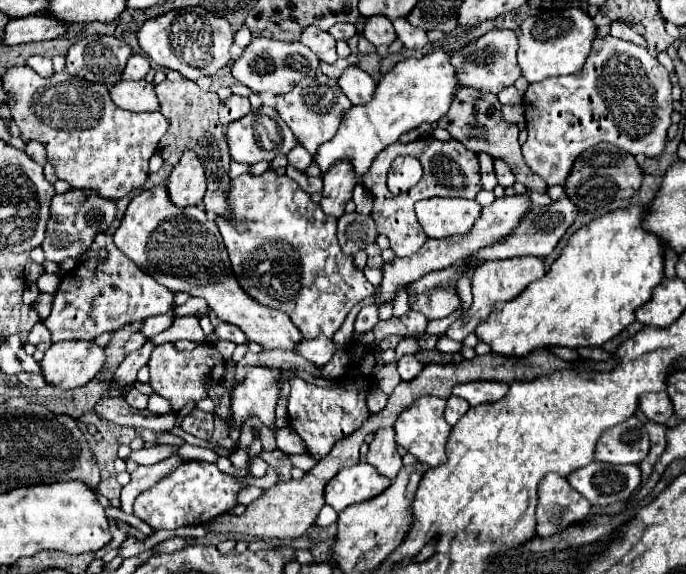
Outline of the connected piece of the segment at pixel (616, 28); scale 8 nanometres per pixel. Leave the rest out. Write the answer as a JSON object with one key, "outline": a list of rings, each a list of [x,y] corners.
{"outline":[[[611,22],[611,34],[613,36],[619,36],[619,38],[625,38],[633,44],[639,44],[639,46],[645,46],[647,48],[647,42],[641,34],[637,34],[629,24],[621,24],[621,22]]]}

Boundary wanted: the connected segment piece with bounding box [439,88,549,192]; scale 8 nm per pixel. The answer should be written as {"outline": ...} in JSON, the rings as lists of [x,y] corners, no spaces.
{"outline":[[[461,88],[449,108],[449,112],[439,120],[439,126],[443,130],[447,130],[455,140],[463,142],[465,148],[473,150],[473,152],[487,152],[493,158],[501,158],[505,160],[513,174],[517,176],[517,182],[521,182],[527,190],[535,190],[535,192],[547,192],[547,184],[543,178],[535,176],[535,172],[529,172],[527,164],[523,164],[523,154],[521,154],[521,146],[517,142],[517,126],[509,124],[501,118],[501,104],[497,100],[495,94],[489,92],[479,92],[475,88]]]}

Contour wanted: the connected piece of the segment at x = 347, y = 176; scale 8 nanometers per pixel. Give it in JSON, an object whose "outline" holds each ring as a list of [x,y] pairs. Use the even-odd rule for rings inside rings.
{"outline":[[[335,164],[335,168],[329,168],[327,176],[323,176],[325,188],[321,198],[321,208],[327,216],[339,218],[345,212],[345,204],[353,196],[353,188],[357,186],[357,176],[351,172],[349,164]]]}

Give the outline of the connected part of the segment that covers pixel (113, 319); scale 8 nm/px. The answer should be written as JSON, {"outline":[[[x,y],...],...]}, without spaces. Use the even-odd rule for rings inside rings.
{"outline":[[[97,234],[89,252],[83,256],[87,260],[61,280],[53,300],[53,310],[45,320],[53,342],[93,340],[103,332],[115,332],[125,324],[163,314],[175,306],[173,292],[157,284],[147,272],[137,268],[133,260],[123,256],[123,252],[119,252],[119,248],[113,244],[111,236]],[[99,248],[109,250],[109,256],[103,262],[97,256]]]}

